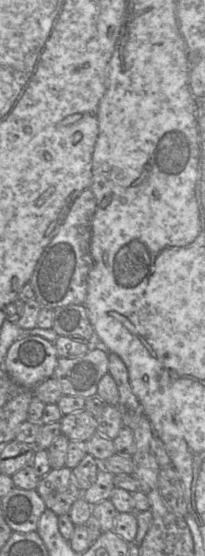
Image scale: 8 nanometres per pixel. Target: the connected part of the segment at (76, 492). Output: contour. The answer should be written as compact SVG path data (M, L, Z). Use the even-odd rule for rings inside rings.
M64 466L60 469L51 469L41 477L36 491L47 509L52 510L59 516L69 515L72 504L83 497L85 490L78 487L72 469Z

